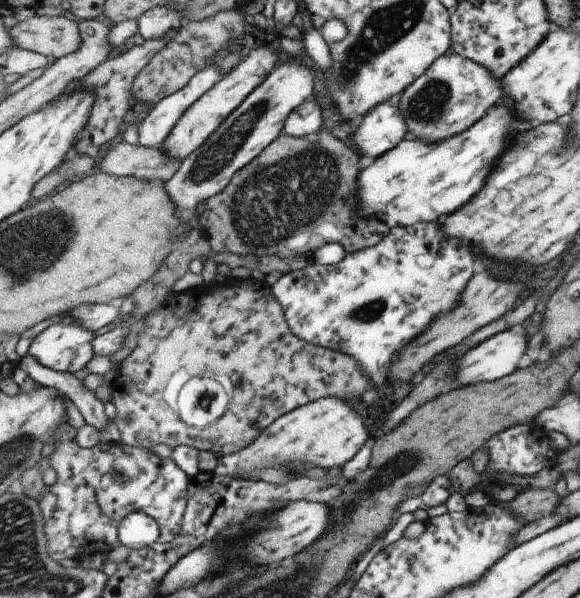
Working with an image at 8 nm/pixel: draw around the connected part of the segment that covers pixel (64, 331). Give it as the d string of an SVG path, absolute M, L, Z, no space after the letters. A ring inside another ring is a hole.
M65 318L44 330L29 347L27 355L50 369L71 374L84 369L96 356L94 340L92 331Z

